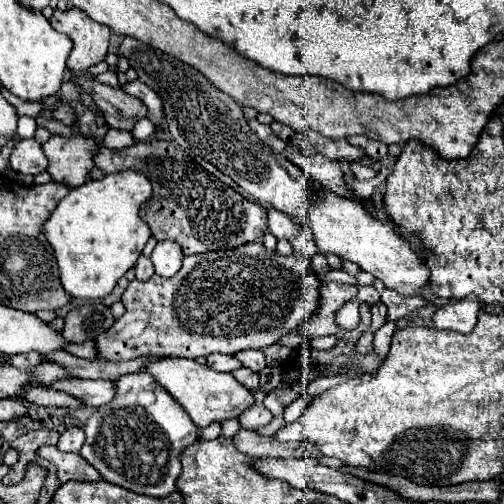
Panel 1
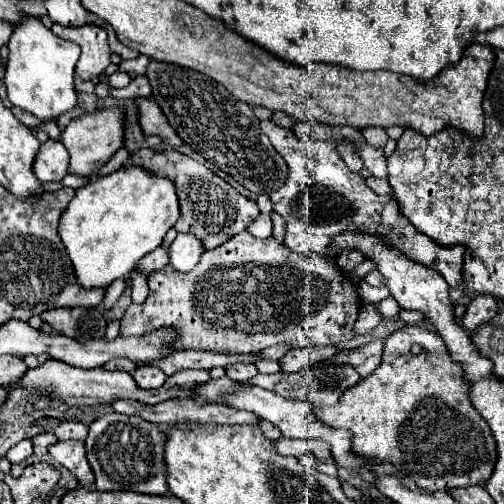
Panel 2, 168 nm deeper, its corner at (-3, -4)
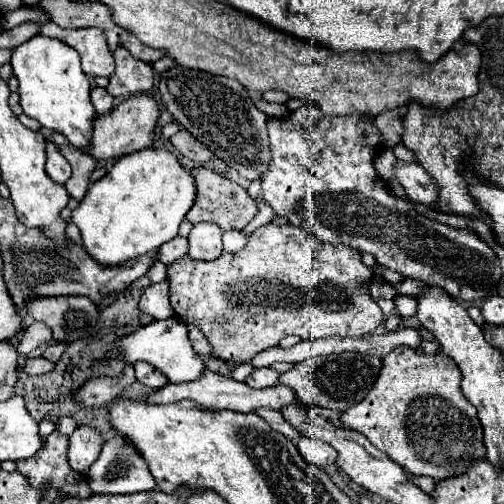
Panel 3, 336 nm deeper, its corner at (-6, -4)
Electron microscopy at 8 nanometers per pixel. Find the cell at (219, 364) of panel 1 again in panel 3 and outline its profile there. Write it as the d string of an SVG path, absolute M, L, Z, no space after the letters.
M256 368L248 378L246 384L252 388L266 388L278 384L278 372L272 368Z

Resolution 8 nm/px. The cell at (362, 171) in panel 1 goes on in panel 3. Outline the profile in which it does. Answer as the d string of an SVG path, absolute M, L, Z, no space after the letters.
M256 100L256 106L260 110L264 110L272 118L288 118L290 116L290 112L288 112L288 108L284 104L268 104L264 100Z

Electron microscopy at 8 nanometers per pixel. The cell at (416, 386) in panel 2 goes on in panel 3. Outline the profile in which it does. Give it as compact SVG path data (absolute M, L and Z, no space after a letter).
M398 346L382 358L382 370L368 390L366 398L340 414L340 422L364 434L378 450L386 452L406 472L414 476L430 476L434 480L448 480L466 474L476 460L486 460L486 446L482 440L482 424L474 406L460 390L460 368L444 354L418 354L410 346Z

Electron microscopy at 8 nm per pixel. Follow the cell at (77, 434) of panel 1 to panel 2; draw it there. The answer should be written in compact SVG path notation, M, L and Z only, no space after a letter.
M61 422L53 434L57 436L57 440L85 440L87 426L81 422Z

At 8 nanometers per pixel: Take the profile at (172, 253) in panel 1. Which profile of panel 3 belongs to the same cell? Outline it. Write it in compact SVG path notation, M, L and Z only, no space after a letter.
M196 224L188 236L188 256L192 260L214 260L222 252L222 230L218 224Z

